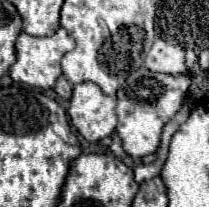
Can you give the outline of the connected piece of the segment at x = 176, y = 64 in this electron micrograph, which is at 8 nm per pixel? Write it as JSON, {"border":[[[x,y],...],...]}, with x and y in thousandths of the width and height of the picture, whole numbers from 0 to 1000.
{"border":[[[751,184],[694,271],[694,319],[732,348],[895,348],[885,319],[885,242],[847,213],[809,213],[780,184]]]}

